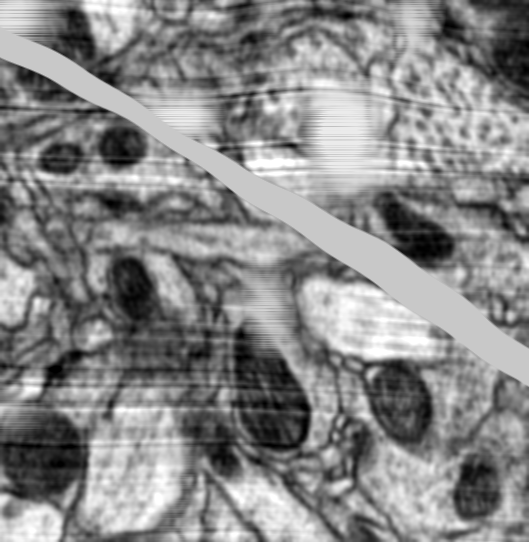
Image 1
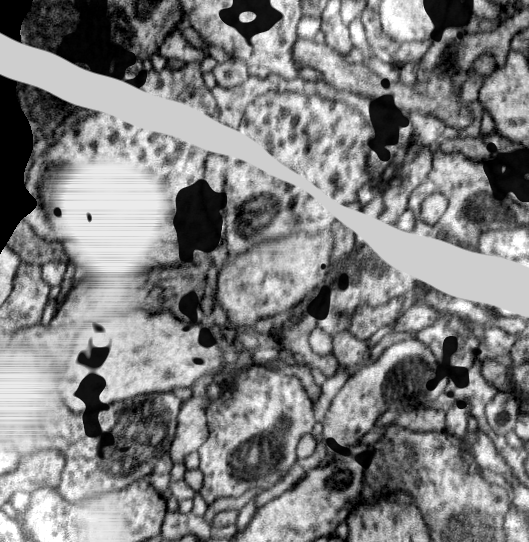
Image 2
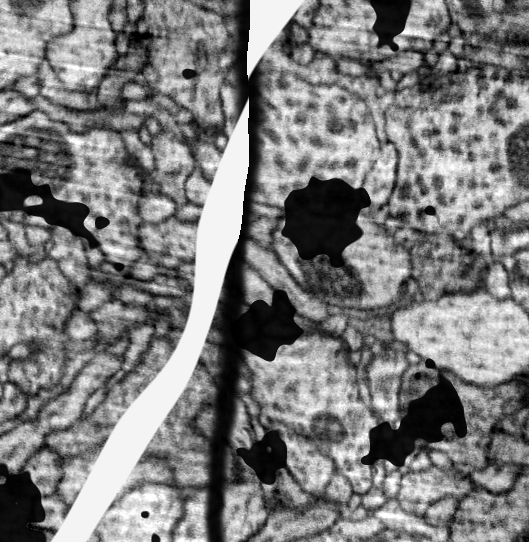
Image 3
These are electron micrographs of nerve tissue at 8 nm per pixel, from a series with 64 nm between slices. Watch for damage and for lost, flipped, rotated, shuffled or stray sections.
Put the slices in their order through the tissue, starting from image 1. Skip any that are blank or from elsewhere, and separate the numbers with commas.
1, 2, 3

